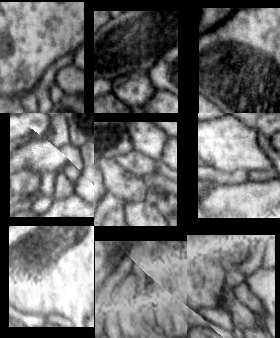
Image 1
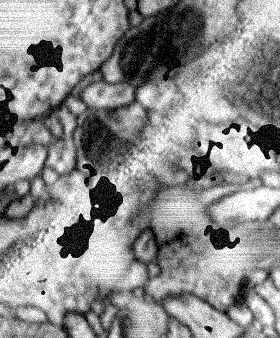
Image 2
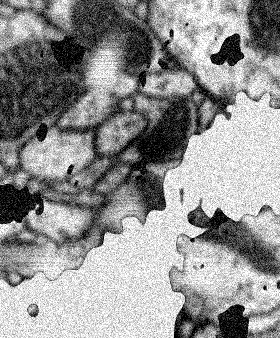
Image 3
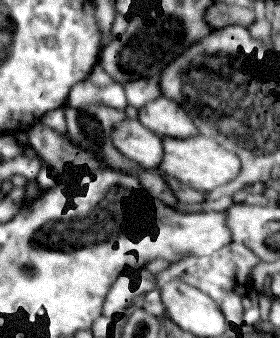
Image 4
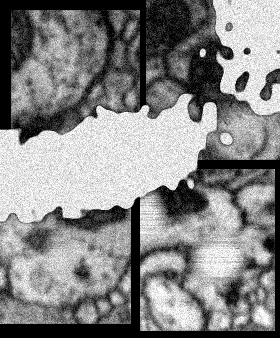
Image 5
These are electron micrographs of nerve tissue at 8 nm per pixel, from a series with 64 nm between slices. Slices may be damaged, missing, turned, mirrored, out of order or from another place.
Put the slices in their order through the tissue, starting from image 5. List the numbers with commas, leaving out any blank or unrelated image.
5, 4, 3, 2, 1

